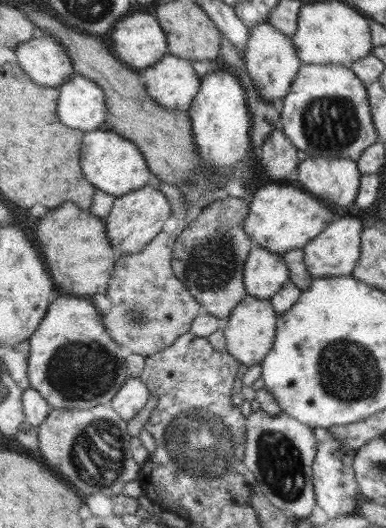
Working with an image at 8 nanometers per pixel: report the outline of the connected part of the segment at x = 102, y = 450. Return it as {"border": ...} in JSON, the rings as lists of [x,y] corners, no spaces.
{"border":[[[111,405],[69,410],[52,408],[38,427],[39,452],[49,466],[55,466],[85,496],[117,496],[127,482],[136,480],[140,471],[140,465],[132,457],[132,437],[127,433],[127,423]]]}

